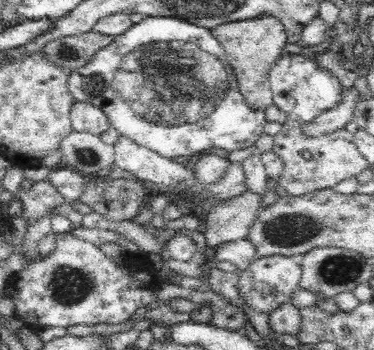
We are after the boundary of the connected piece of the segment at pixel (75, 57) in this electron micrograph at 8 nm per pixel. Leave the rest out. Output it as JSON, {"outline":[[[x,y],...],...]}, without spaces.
{"outline":[[[92,30],[54,39],[41,48],[41,53],[50,64],[74,71],[92,61],[92,56],[112,40],[112,36]]]}

